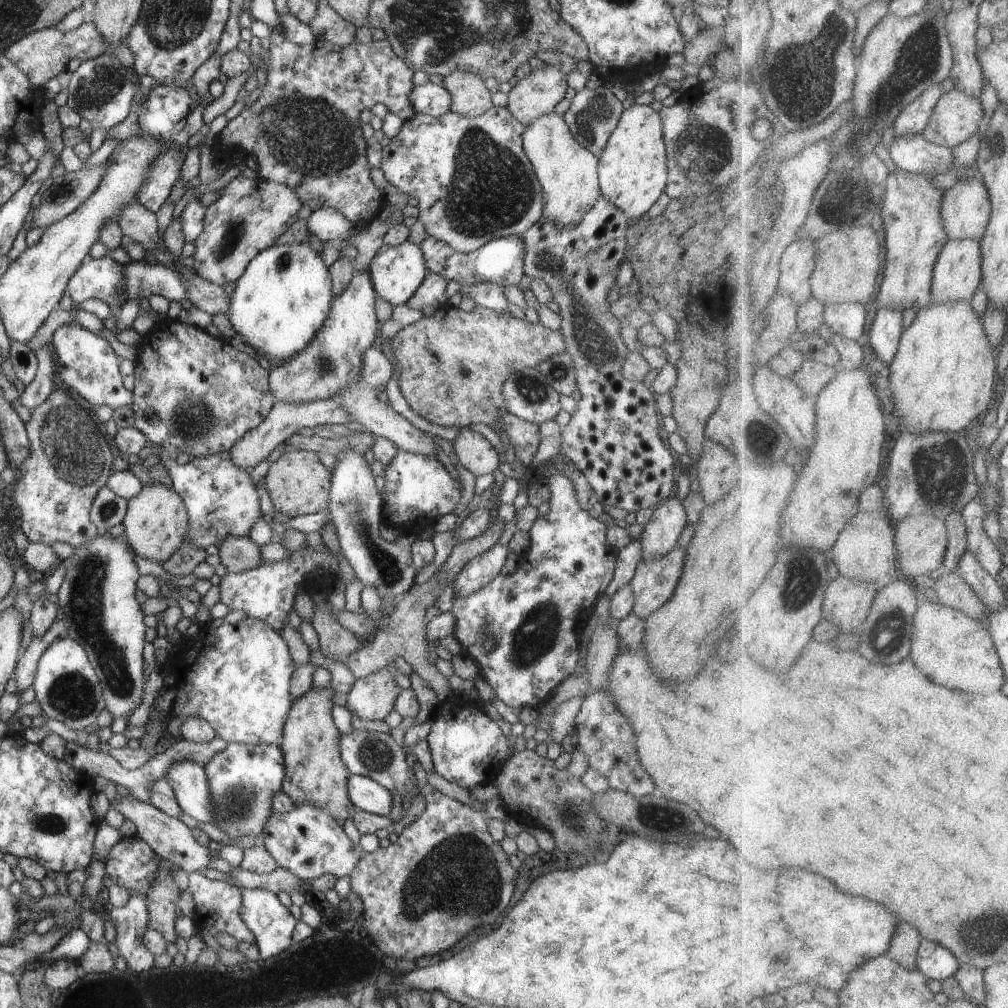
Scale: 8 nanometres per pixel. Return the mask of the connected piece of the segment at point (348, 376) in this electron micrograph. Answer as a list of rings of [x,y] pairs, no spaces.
[[[370,270],[355,272],[346,290],[339,296],[333,296],[329,316],[310,344],[306,344],[306,348],[302,348],[288,362],[271,368],[269,388],[274,399],[294,404],[327,400],[338,396],[346,386],[358,383],[362,374],[364,350],[371,348],[378,338],[380,324],[375,312],[376,298],[378,296],[372,286]]]

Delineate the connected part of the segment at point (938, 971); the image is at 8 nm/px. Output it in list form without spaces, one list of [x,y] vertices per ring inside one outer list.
[[[925,939],[920,947],[918,964],[929,978],[940,982],[955,977],[962,966],[952,949],[930,939]]]

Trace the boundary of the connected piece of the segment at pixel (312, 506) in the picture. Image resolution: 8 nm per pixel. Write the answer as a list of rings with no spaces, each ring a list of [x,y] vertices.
[[[288,450],[270,464],[265,476],[266,488],[277,512],[298,517],[326,511],[329,508],[329,493],[332,472],[321,462],[320,454],[306,450]]]

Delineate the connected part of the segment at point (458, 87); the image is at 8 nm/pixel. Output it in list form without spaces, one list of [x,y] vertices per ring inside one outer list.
[[[454,70],[444,76],[441,84],[450,92],[451,112],[476,117],[493,108],[492,93],[480,75]]]

